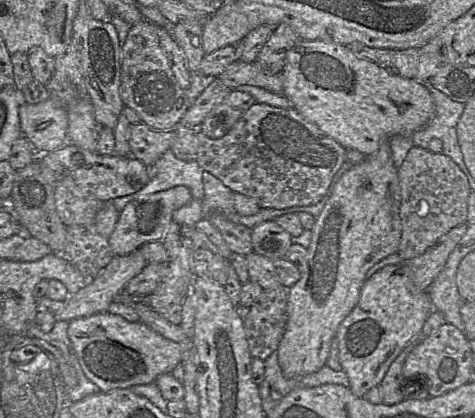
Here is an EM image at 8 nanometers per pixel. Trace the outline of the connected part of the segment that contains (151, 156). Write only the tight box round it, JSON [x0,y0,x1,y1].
[129,122,173,166]

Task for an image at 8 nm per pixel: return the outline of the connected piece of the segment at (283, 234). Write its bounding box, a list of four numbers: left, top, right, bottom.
[251,221,292,261]

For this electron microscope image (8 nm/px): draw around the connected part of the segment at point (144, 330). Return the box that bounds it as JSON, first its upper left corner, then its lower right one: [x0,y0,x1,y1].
[68,311,184,392]

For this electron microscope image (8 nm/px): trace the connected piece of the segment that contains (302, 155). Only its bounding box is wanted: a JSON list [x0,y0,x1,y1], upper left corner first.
[196,103,346,209]

